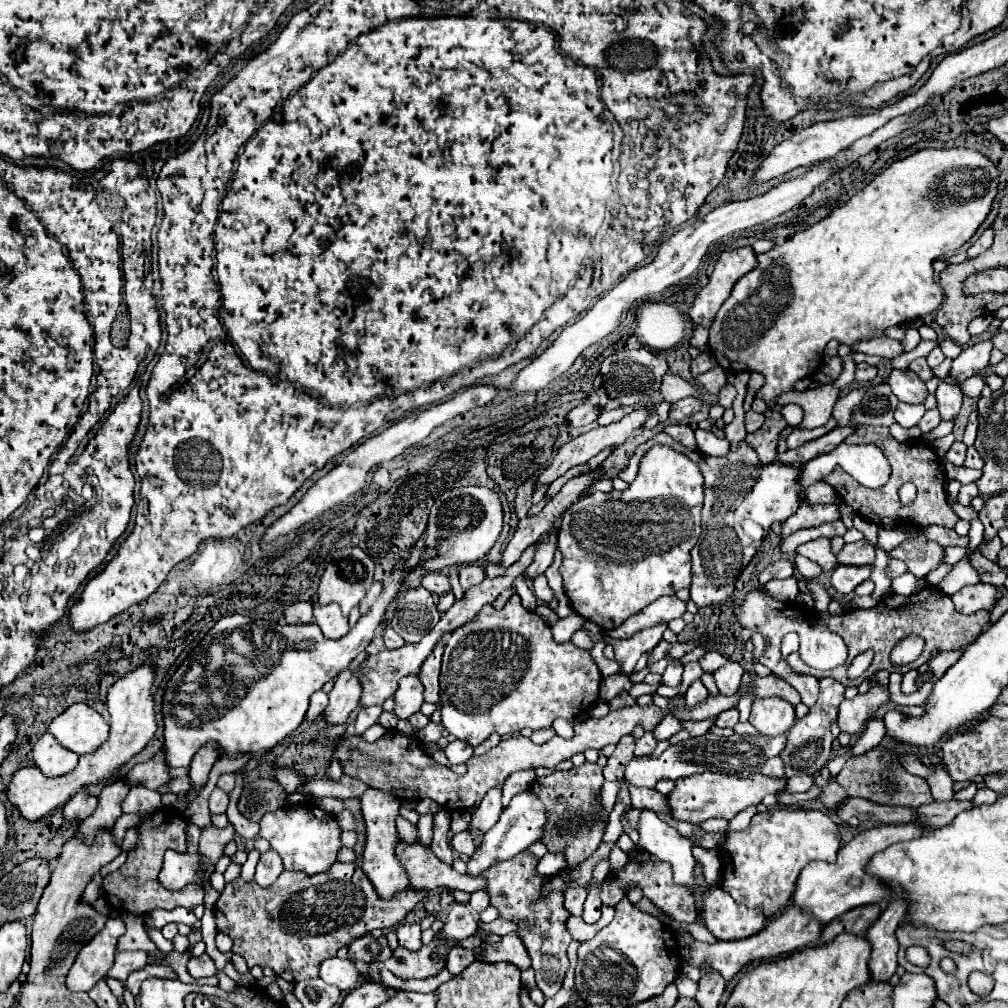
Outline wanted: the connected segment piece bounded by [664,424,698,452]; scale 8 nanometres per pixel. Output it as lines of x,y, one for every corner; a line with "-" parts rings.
670,424
670,426
666,426
666,430
664,430
668,436
672,436
674,440
678,440
684,448
688,448
688,450
698,450
698,446
696,446
696,438
694,438
694,430
690,428
690,426
686,426
686,424

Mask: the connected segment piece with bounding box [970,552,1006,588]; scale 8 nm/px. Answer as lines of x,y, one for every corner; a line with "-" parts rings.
974,552
974,554
970,556
970,562
972,562
972,566
974,566
980,574
984,574
984,576
982,576
982,580
984,580
984,582
994,584
996,588
1002,588
1002,586
1004,586
1006,570
1002,570
996,562
986,560
980,552

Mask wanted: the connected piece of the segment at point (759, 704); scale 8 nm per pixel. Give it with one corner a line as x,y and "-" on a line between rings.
756,698
752,704
750,724
764,736
786,734
794,722
794,708
782,698

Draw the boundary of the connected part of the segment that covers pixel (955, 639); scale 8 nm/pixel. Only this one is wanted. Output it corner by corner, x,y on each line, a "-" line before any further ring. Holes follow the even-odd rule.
926,586
918,594
912,594
910,598
902,598
902,600
904,600
904,604
896,606
894,604
894,594
890,594
888,598
880,600
880,604
876,604
874,608
868,608
868,610
864,610
864,608
850,608
844,614
820,612
820,620
828,626
828,630
836,632
838,636
842,636
842,640
848,646
848,660
846,660
846,664
830,671
829,676
833,677
836,682
842,682
848,688
848,686
860,686
864,680
874,676
878,670
900,672
900,674
904,674
908,670
916,670
918,666
928,662
932,650
960,650
966,644
970,644
972,640
976,640
988,628
988,622
990,622
990,614
986,614
986,612
978,612
978,614
970,614
970,616
958,614
956,608
952,606
952,598
948,594
944,594
942,590
934,588
934,586
-
908,634
920,634
926,640
924,652
912,664
896,668
896,666
890,664
890,650
892,650
892,646
900,638
906,638
-
868,648
874,650
872,666
860,678
850,680
846,676
846,666
850,664
850,660
856,654
860,654
860,652
864,652

